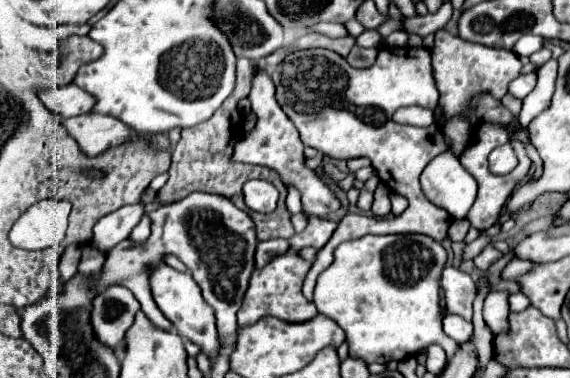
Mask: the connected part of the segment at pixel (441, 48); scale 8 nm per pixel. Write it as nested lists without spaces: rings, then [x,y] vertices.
[[[446,30],[436,32],[434,48],[432,48],[432,64],[434,64],[434,78],[440,92],[440,110],[444,118],[454,116],[466,116],[470,120],[470,126],[474,128],[472,120],[476,120],[476,114],[472,112],[470,104],[472,98],[478,94],[492,94],[494,98],[502,98],[508,92],[508,84],[522,74],[522,62],[512,50],[498,50],[480,46],[474,42],[466,42],[460,36],[452,36]]]

